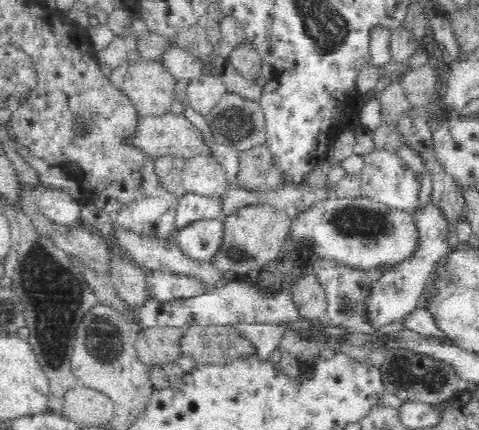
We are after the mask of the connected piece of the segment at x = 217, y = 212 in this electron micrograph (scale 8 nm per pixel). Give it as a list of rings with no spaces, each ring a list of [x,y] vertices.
[[[185,193],[179,198],[176,215],[176,226],[186,226],[194,220],[225,218],[224,196],[201,196],[200,194]]]

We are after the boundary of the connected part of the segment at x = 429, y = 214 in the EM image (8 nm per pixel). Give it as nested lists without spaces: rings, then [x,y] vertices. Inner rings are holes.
[[[431,199],[414,211],[418,231],[420,231],[419,252],[411,261],[381,271],[381,277],[373,281],[371,294],[371,318],[375,326],[388,324],[394,320],[407,317],[416,309],[416,300],[424,284],[438,262],[445,261],[454,248],[448,244],[450,227],[441,208]]]

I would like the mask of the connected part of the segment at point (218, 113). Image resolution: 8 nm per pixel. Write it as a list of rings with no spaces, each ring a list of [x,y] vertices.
[[[226,92],[211,110],[204,114],[204,119],[210,128],[215,142],[229,144],[238,150],[252,147],[264,137],[265,116],[261,106],[234,93]]]

